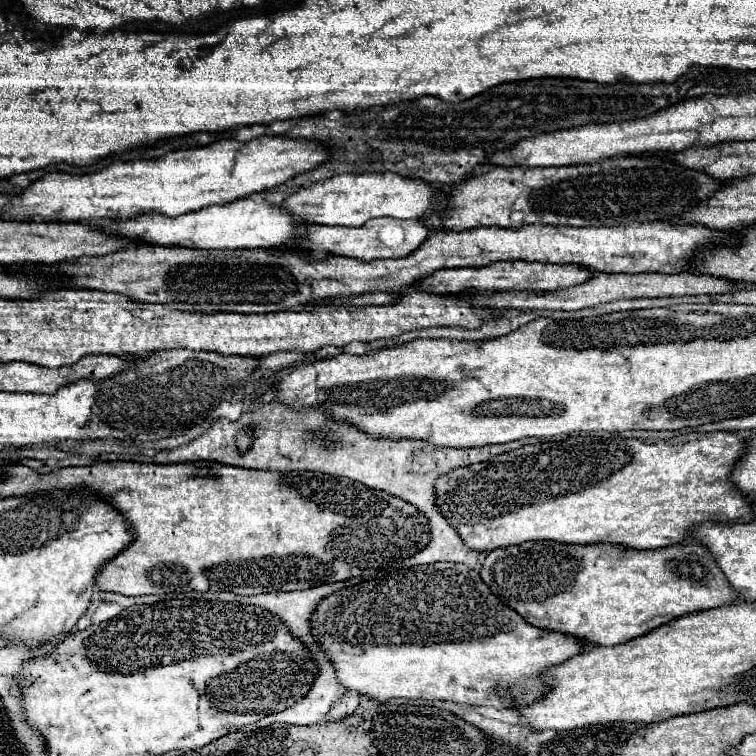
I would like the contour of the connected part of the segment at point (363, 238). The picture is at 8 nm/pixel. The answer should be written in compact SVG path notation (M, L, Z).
M375 218L357 228L347 226L321 226L315 224L311 230L311 238L303 242L303 250L311 252L313 258L325 258L327 254L339 254L359 260L385 260L385 258L403 258L417 250L429 236L429 230L423 222L403 222L395 218Z

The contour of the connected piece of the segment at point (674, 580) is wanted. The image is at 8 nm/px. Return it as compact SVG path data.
M523 542L489 552L481 566L481 580L523 620L573 636L585 646L615 646L683 614L731 604L735 592L727 580L723 586L723 578L703 546L685 542L657 550Z

